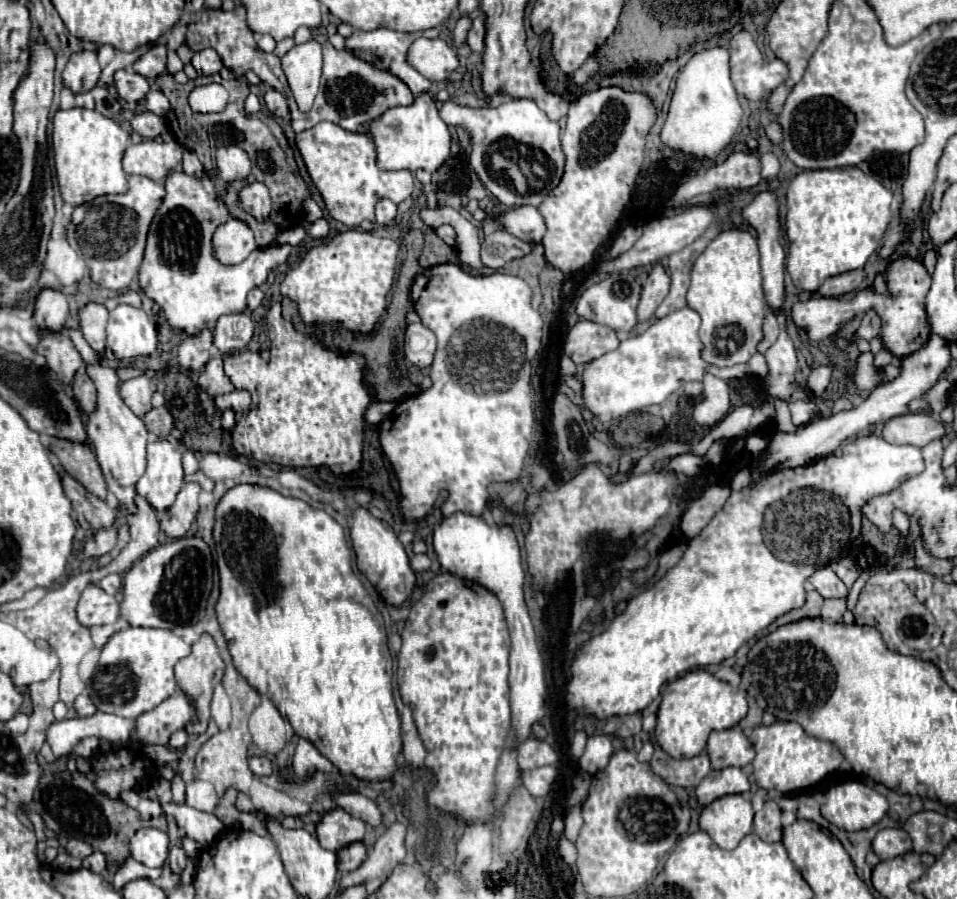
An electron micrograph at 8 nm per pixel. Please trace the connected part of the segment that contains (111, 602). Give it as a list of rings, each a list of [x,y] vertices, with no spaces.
[[[88,585],[82,591],[76,611],[78,611],[78,621],[86,627],[92,627],[92,625],[114,623],[120,615],[120,605],[116,597],[108,595],[98,585]]]

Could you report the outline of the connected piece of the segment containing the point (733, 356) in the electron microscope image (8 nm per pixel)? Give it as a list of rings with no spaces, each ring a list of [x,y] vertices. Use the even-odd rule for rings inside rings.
[[[726,229],[702,251],[692,269],[692,283],[686,295],[688,307],[702,317],[700,341],[704,343],[702,357],[716,367],[732,367],[746,363],[762,341],[764,321],[764,291],[760,273],[760,253],[756,239],[746,229]]]

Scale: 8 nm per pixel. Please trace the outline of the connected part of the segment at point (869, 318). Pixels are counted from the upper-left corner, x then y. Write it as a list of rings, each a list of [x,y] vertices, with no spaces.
[[[866,311],[866,315],[862,317],[862,323],[860,327],[856,329],[856,333],[852,335],[852,341],[856,339],[866,339],[866,341],[872,341],[874,337],[878,337],[878,331],[880,331],[880,319],[876,315],[876,311]]]

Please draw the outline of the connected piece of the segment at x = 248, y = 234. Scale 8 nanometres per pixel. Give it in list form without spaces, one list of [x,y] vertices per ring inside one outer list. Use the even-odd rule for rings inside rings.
[[[230,219],[220,225],[214,237],[214,255],[224,265],[242,263],[256,247],[252,229],[240,219]]]

